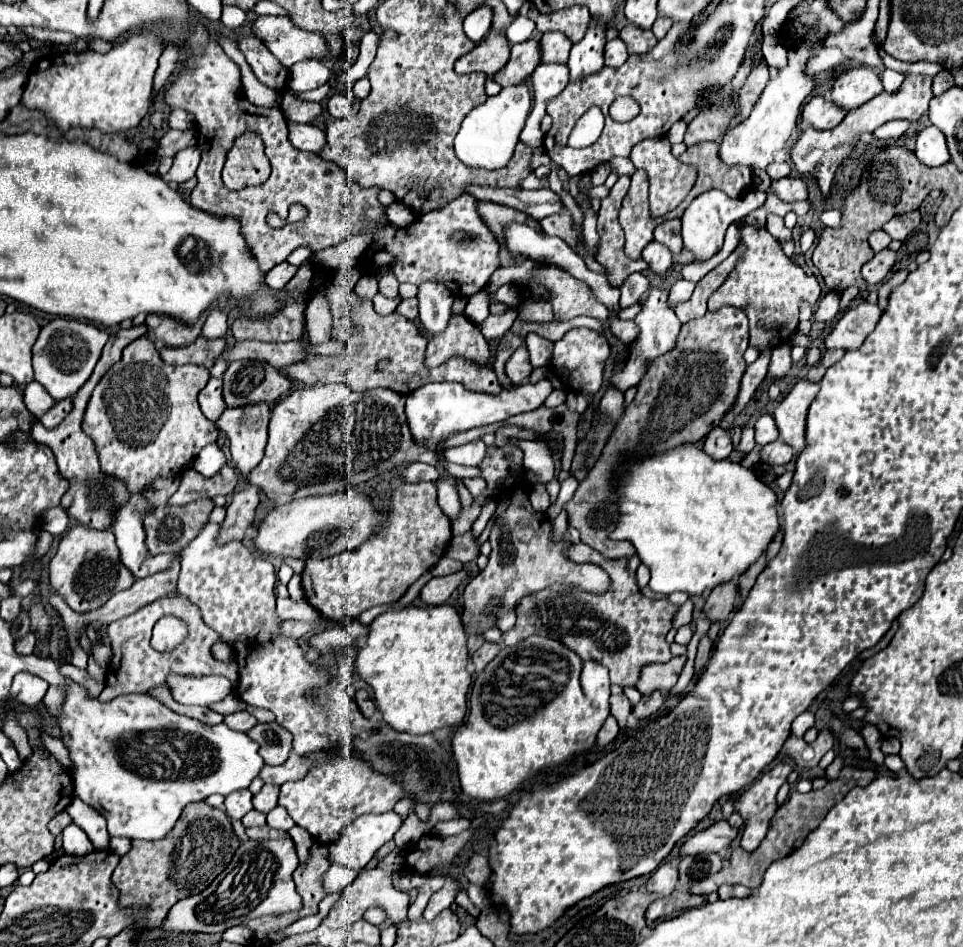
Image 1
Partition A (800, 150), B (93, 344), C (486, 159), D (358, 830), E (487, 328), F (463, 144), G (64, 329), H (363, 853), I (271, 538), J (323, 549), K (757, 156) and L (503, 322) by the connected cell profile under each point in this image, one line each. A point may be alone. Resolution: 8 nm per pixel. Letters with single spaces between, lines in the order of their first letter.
A
B G
C F
D H
E L
I J
K

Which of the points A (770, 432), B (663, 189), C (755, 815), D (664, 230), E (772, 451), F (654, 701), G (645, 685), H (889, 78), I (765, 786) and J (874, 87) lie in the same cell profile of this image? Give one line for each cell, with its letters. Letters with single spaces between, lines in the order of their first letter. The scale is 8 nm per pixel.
A
B
C I
D
E
F
G
H
J

